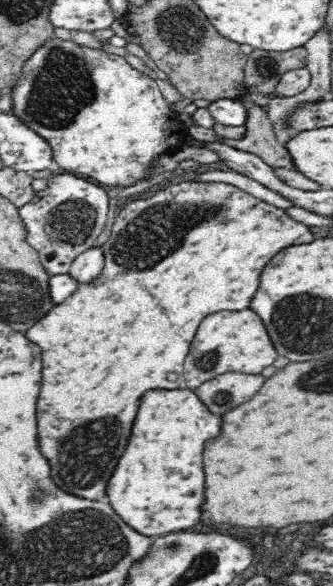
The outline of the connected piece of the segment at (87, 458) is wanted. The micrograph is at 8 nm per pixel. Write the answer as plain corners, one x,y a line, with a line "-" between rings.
189,180
189,182
175,184
175,186
170,185
150,198
135,200
120,210
111,226
108,240
102,245
105,253
103,270
93,280
80,283
79,288
73,294
70,294
63,302
56,303
43,320
39,320
37,325
25,333
29,336
29,340
33,340
35,344
41,344
41,348
43,348
45,368
43,368
41,396
37,402
41,450
45,452
45,456
49,456
49,462
53,468
53,478
61,488
89,500
105,499
105,482
111,476
121,452
125,450
125,446
129,442
131,428
133,428
137,410
141,406
143,394
147,390
157,390
157,388
161,388
161,390
185,389
183,362
185,362
185,356
189,354
189,348
197,334
199,324
209,314
215,314
219,310
249,308
249,304
261,284
261,274
263,274
267,262
287,246
311,244
315,240
309,225
305,226
293,218
295,217
291,215
289,209
277,208
277,206
253,197
237,186
231,186
225,182
201,182
201,180

